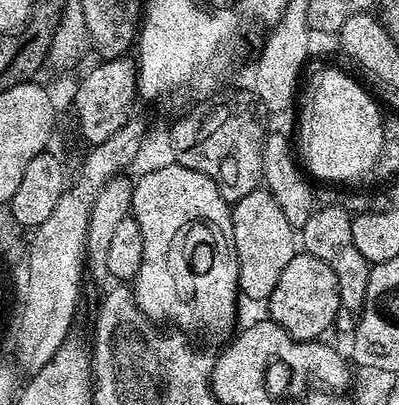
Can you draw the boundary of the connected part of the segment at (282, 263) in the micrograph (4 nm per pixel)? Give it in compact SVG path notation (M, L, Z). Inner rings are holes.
M263 186L245 194L245 198L233 205L231 221L239 263L239 291L251 300L266 302L273 294L273 286L277 286L281 279L285 266L289 266L289 258L297 254L296 229L289 226L281 206L277 206L273 194L269 194Z

